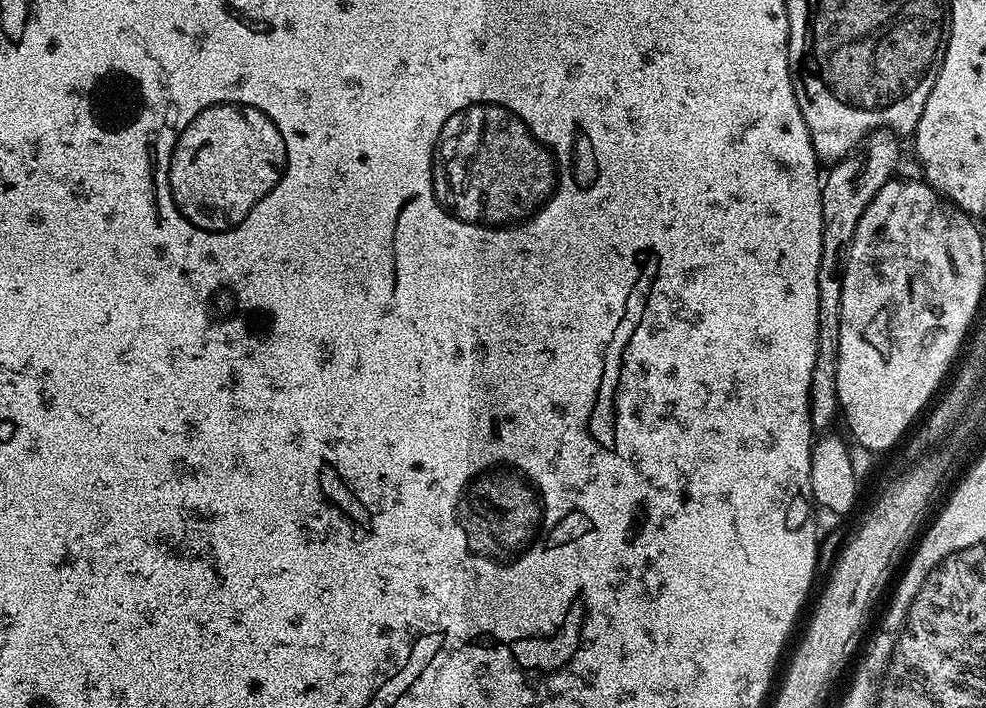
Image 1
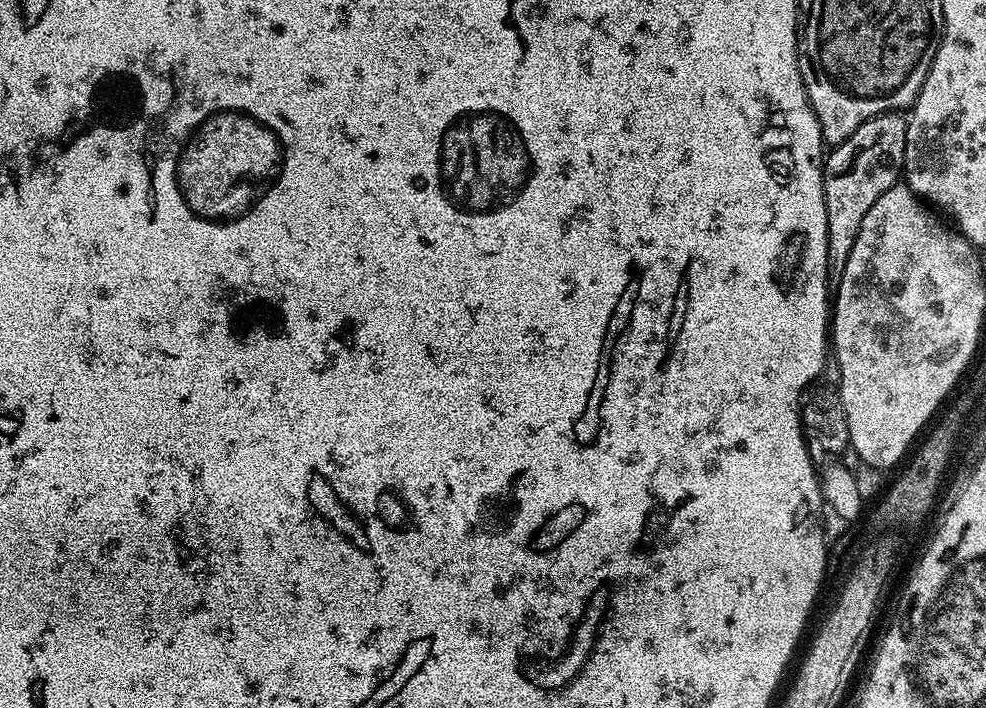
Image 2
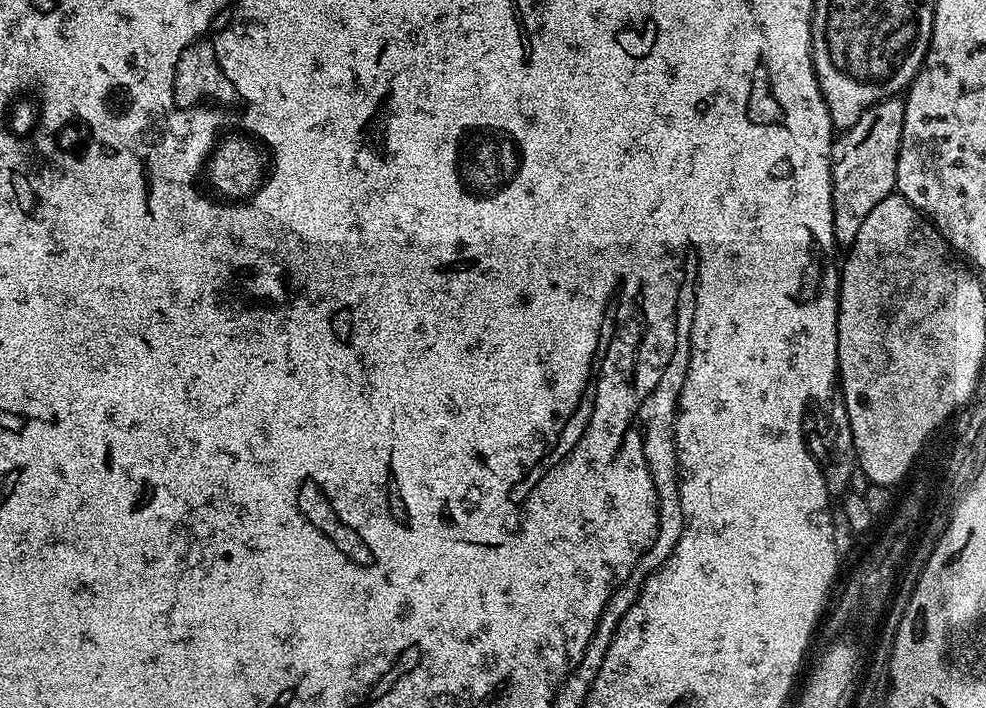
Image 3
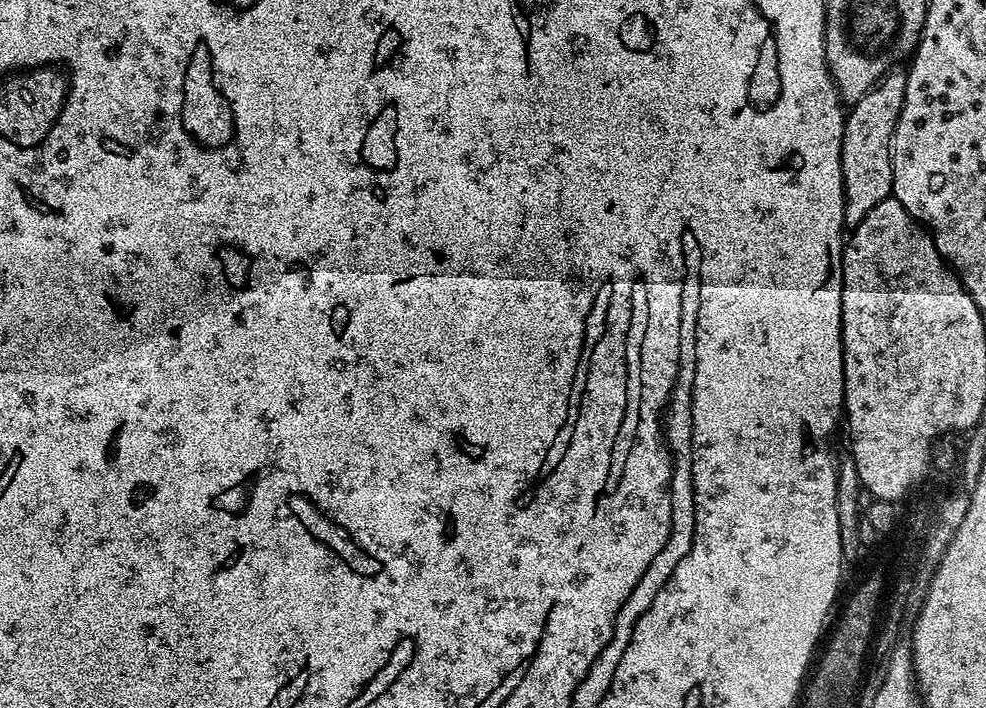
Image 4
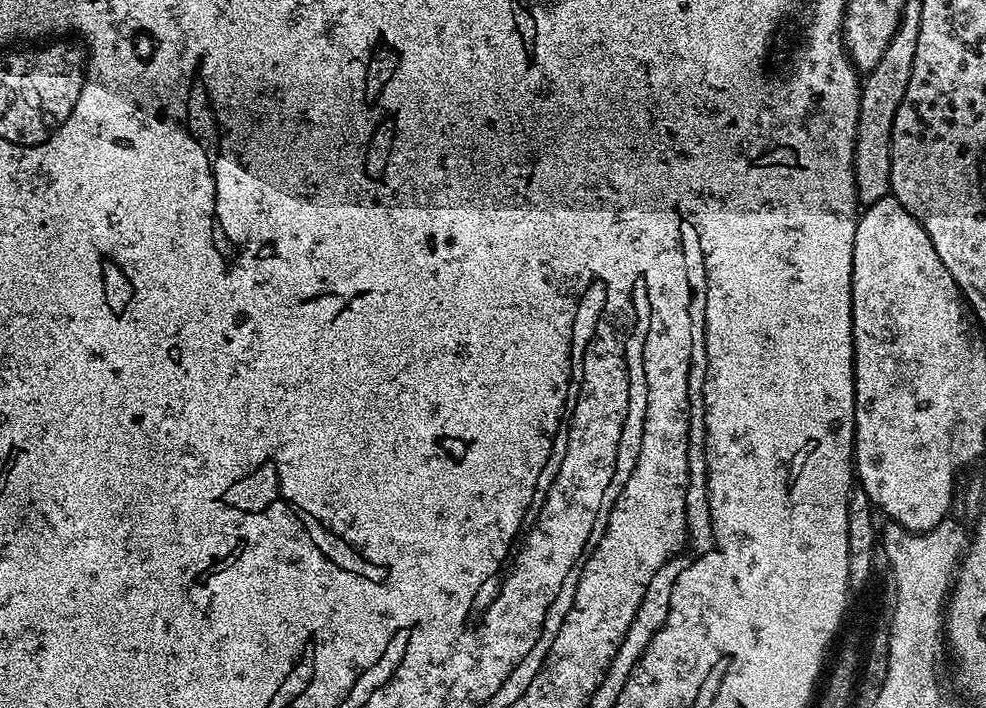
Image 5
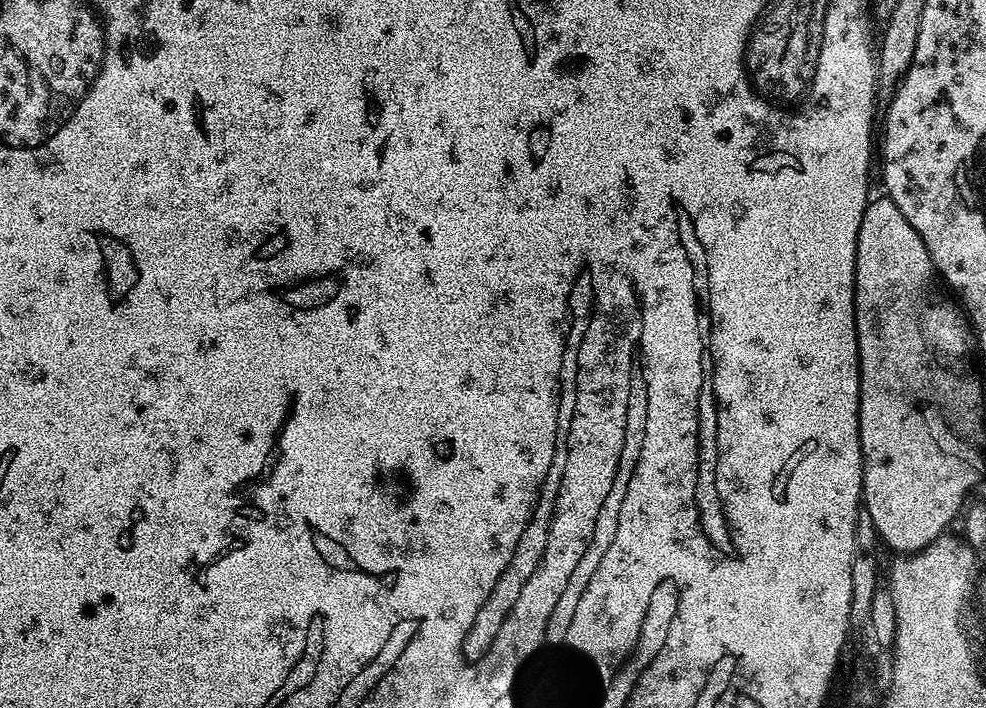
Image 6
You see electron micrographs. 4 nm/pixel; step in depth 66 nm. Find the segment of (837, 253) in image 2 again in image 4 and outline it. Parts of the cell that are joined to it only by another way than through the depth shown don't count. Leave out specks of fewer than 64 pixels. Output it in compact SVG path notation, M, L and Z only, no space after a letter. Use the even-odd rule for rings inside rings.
M893 70L886 73L872 89L855 101L847 109L844 121L844 137L842 138L842 182L844 183L844 227L851 230L856 228L878 202L892 196L892 163L890 162L890 146L894 138L894 130L900 121L902 102L906 98L907 71Z

